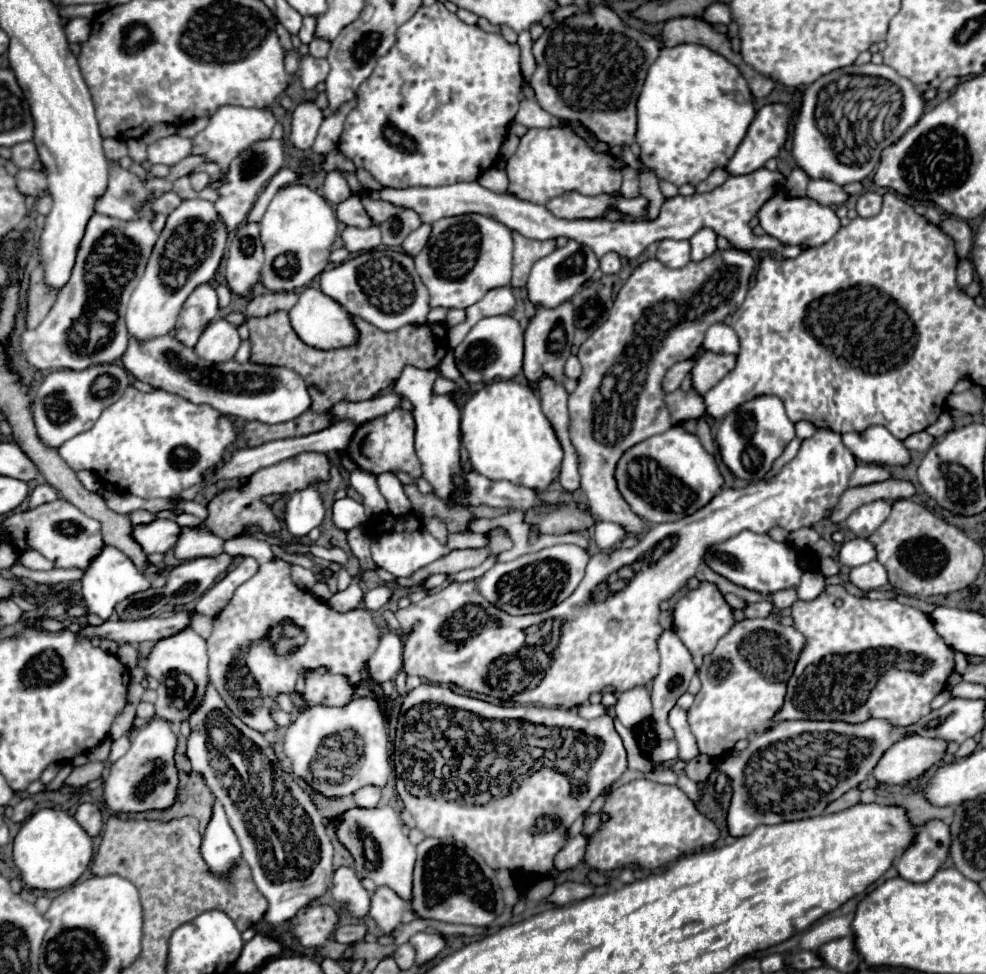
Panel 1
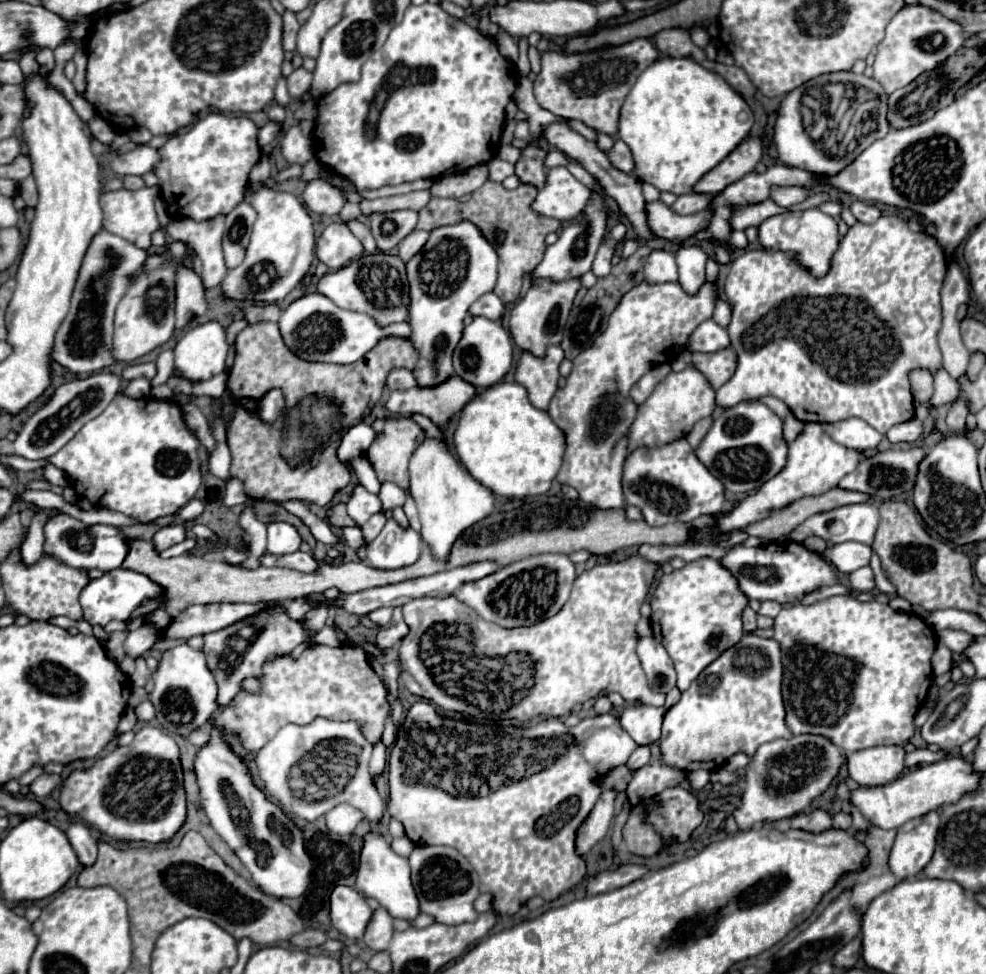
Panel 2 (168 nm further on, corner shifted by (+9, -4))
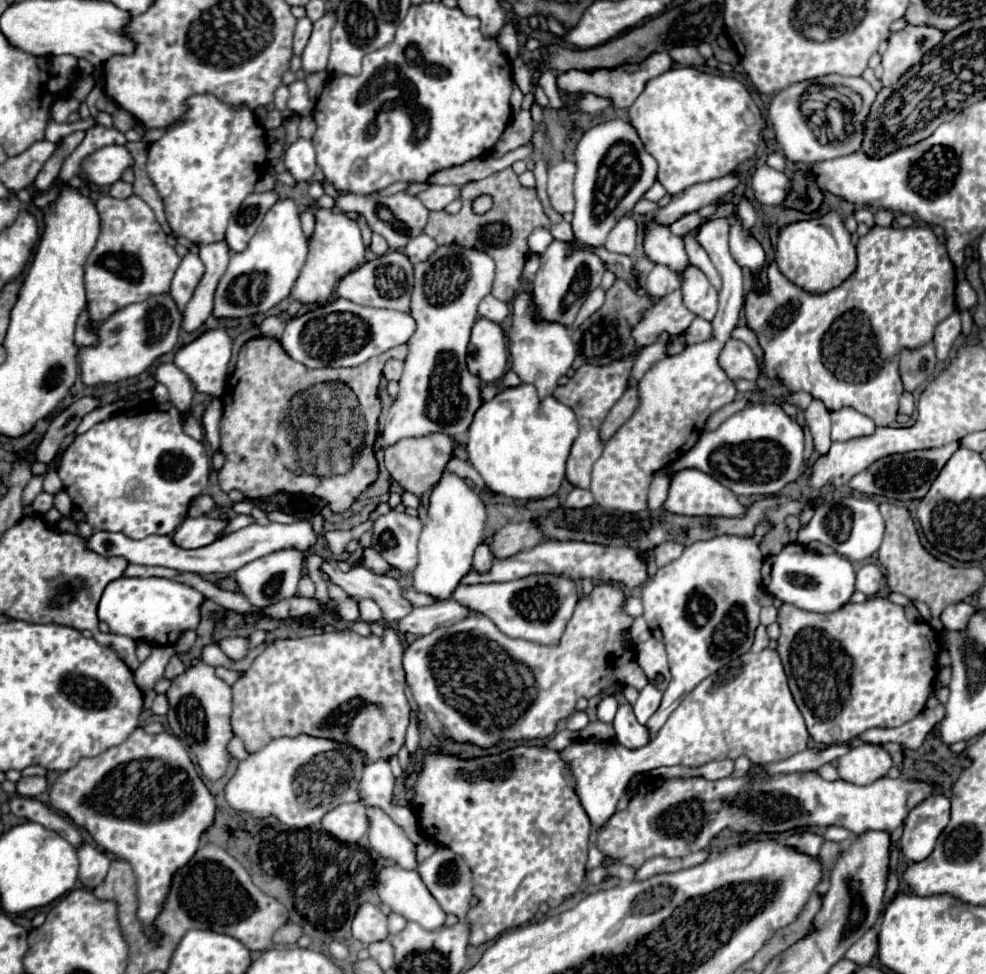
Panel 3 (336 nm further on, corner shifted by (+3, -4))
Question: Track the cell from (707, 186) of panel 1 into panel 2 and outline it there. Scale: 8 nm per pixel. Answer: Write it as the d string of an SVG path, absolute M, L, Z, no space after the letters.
M689 192L689 194L681 194L671 208L673 208L673 212L677 212L677 214L697 214L697 212L701 212L701 210L707 208L709 200L711 200L709 194Z

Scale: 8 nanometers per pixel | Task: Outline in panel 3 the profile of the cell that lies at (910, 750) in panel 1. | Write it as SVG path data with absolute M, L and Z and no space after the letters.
M859 744L837 760L841 780L851 784L871 784L883 778L891 766L891 756L875 744Z

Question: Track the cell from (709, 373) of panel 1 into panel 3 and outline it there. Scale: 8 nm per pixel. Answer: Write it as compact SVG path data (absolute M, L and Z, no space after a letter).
M729 340L719 356L721 368L727 372L731 380L757 380L759 376L759 360L751 352L751 348L741 340Z

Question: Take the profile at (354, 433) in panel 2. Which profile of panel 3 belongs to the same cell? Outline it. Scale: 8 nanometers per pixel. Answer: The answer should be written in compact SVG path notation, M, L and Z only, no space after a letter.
M439 246L435 254L415 266L411 294L411 316L417 322L415 334L407 342L407 358L399 380L399 394L385 418L385 432L377 438L375 450L393 446L401 438L443 432L453 438L467 432L473 414L481 406L481 386L467 370L465 348L477 320L479 302L491 292L495 262L479 250L461 246Z

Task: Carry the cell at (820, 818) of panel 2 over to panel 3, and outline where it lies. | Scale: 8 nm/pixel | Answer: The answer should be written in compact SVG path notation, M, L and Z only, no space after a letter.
M805 830L803 834L793 834L785 840L785 846L797 848L799 852L805 852L807 856L817 856L821 844L823 844L823 838L811 830Z

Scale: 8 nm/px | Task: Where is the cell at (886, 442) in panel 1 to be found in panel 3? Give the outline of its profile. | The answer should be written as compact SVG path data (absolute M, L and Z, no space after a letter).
M839 408L837 412L831 412L831 420L831 440L851 440L857 436L873 434L875 430L875 422L855 408Z

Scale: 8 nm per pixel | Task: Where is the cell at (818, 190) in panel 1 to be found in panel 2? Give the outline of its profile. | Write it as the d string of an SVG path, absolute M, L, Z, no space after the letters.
M789 186L789 188L773 188L771 190L771 198L779 206L799 204L799 202L807 200L807 196L809 196L809 188L803 188L803 186Z

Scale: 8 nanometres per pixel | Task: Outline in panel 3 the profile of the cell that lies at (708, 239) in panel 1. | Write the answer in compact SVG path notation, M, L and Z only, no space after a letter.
M689 266L683 272L681 290L685 306L699 318L711 322L713 316L717 314L717 290L709 284L707 276L699 268Z

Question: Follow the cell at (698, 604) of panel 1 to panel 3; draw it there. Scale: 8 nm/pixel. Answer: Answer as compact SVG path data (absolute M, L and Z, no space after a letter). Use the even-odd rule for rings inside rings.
M763 520L751 536L725 534L695 542L687 546L677 560L659 568L655 578L643 586L643 618L647 620L653 636L665 644L671 670L671 682L663 692L663 700L657 712L647 720L651 738L701 680L751 650L753 636L759 626L759 596L763 592L763 554L759 544L769 528L773 528L771 520ZM693 596L705 596L703 626L691 618L689 602Z

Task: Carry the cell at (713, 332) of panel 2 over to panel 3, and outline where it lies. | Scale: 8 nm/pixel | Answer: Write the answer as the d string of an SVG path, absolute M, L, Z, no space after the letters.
M695 318L693 324L689 324L689 328L683 332L683 336L685 336L687 344L697 344L697 342L703 342L713 336L713 326L711 326L711 322L707 322L703 318Z

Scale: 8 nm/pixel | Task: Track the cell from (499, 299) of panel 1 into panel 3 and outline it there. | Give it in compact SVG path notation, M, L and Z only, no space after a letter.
M487 294L481 304L479 304L479 316L491 320L491 322L503 322L507 316L509 316L509 306L501 300L497 300L495 296Z

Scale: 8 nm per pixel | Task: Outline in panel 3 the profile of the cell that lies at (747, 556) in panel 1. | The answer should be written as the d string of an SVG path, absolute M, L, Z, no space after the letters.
M789 544L779 554L763 562L763 586L781 602L811 612L835 612L845 606L855 592L855 570L841 554L817 554L803 544Z

